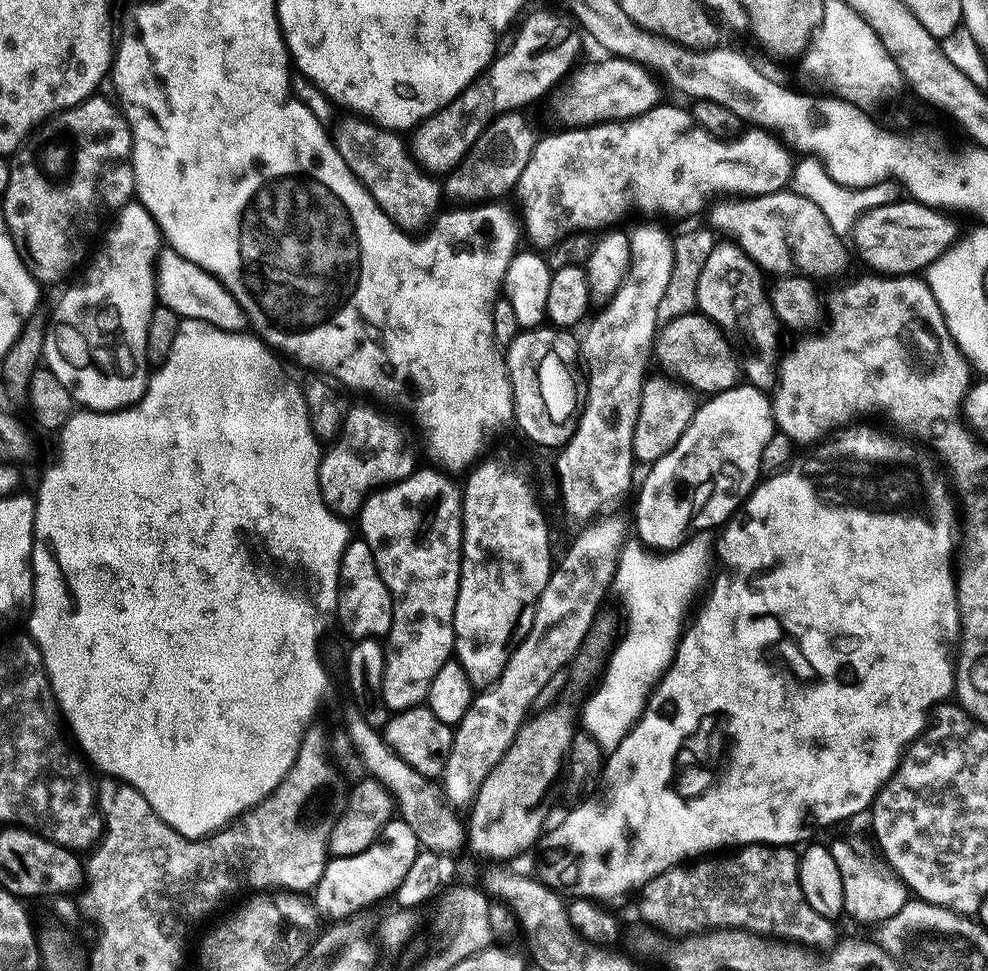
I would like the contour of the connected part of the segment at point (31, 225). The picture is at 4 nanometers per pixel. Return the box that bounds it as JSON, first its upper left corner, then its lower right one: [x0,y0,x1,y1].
[2,94,136,285]

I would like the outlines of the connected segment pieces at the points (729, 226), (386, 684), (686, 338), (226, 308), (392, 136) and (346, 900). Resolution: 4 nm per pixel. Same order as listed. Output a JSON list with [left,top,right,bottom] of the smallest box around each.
[[707,190,800,278],[358,467,464,714],[654,310,736,394],[156,247,250,332],[330,114,442,229],[314,818,422,921]]

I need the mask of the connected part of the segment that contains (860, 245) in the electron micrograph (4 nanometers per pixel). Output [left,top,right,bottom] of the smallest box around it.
[850,198,956,276]

